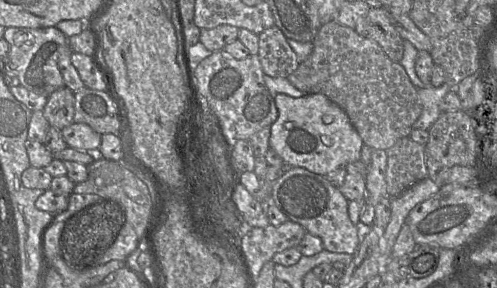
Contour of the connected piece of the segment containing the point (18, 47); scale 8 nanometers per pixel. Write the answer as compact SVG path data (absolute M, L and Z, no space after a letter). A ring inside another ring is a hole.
M55 26L45 28L6 28L3 39L10 45L8 52L9 65L18 77L20 85L46 97L64 87L65 84L59 70L58 59L63 48L68 44L68 38Z

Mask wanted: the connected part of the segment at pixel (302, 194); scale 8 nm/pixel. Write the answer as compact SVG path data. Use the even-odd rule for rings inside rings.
M289 167L271 185L270 201L289 221L300 224L305 230L323 242L327 251L354 255L362 238L356 224L348 215L348 200L325 176L302 167Z

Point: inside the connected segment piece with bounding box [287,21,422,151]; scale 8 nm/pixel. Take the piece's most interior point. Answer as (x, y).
(354, 72)

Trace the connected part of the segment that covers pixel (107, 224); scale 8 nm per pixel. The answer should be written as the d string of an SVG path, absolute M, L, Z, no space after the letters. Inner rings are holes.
M102 200L85 207L65 222L60 238L61 257L75 270L99 266L97 260L115 242L126 222L123 208L112 200Z

